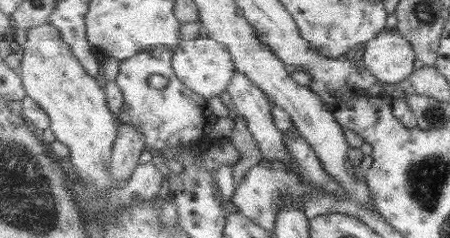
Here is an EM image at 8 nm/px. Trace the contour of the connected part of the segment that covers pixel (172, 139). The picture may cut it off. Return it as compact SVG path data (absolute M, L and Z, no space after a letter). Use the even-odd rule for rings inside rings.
M149 47L139 55L120 61L117 85L124 93L125 105L122 105L119 121L136 125L146 137L146 144L160 153L166 147L191 147L199 139L206 142L211 125L217 123L218 117L209 110L205 96L199 95L187 87L176 74L173 67L174 51L169 47ZM159 74L169 80L162 90L149 83L152 75Z

